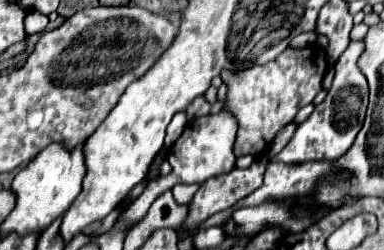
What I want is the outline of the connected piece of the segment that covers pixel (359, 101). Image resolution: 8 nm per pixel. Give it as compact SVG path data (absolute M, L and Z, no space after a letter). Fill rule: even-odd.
M351 41L349 47L341 53L339 61L335 63L335 79L333 85L321 105L315 107L315 111L303 121L293 139L285 145L281 153L277 153L271 161L281 163L305 163L305 161L317 161L317 159L339 159L343 157L349 147L353 145L357 133L363 127L365 109L367 109L367 79L357 69L357 59L363 53L365 45L363 41ZM351 117L351 119L349 119Z

